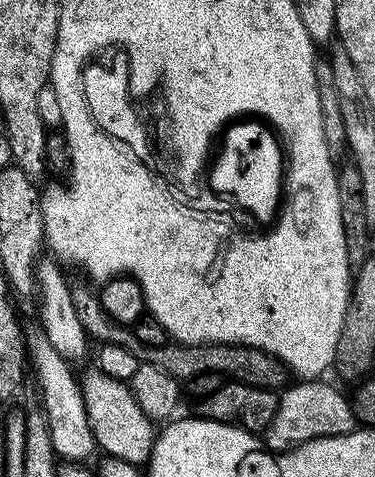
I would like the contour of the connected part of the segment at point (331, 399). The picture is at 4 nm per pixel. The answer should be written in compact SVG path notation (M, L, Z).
M297 381L294 387L286 386L278 394L275 417L271 417L271 425L263 432L263 442L268 450L274 453L291 451L307 441L339 437L355 430L358 421L346 392L344 395L331 384L321 382L325 381Z

